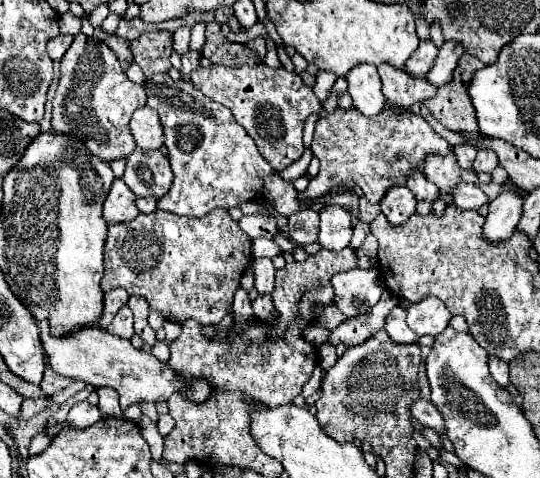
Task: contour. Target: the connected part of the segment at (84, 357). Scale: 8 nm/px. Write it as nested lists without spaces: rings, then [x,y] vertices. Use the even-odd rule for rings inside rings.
[[[35,321],[51,369],[57,375],[81,379],[93,387],[113,387],[119,393],[119,403],[123,411],[127,411],[127,407],[133,403],[167,401],[173,393],[181,391],[185,391],[191,401],[203,403],[205,397],[209,397],[211,393],[205,379],[195,379],[191,383],[191,389],[187,389],[183,377],[179,377],[169,365],[161,363],[157,357],[143,349],[135,349],[127,339],[115,337],[105,329],[99,329],[97,325],[93,325],[93,329],[81,329],[81,333],[69,333],[69,337],[53,337],[53,333],[49,333],[49,321]]]

